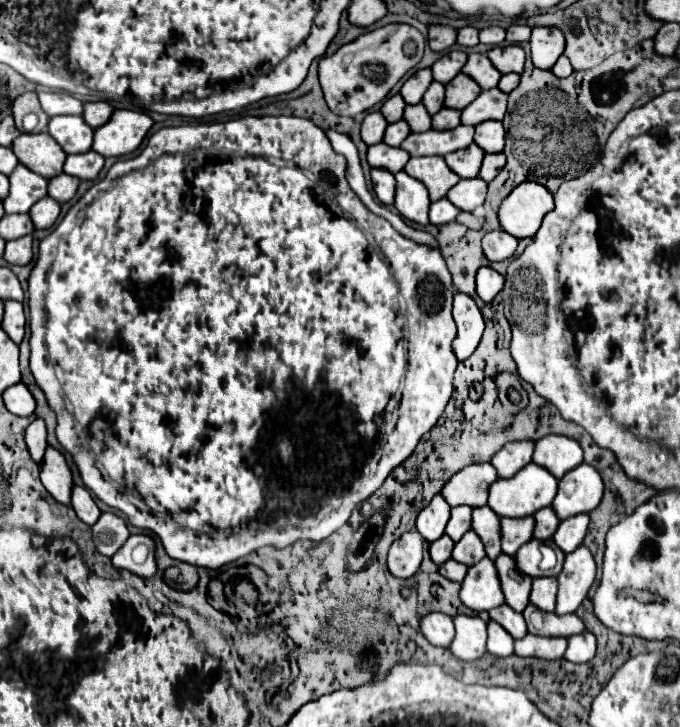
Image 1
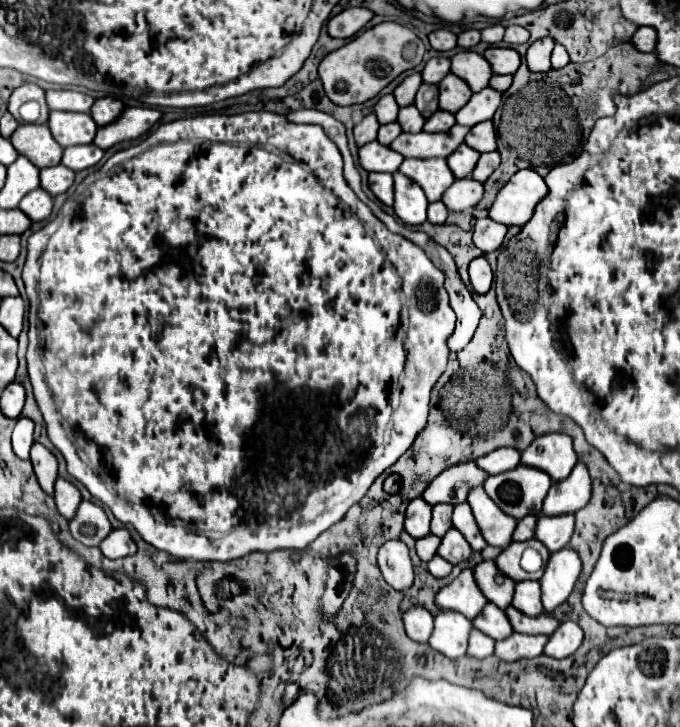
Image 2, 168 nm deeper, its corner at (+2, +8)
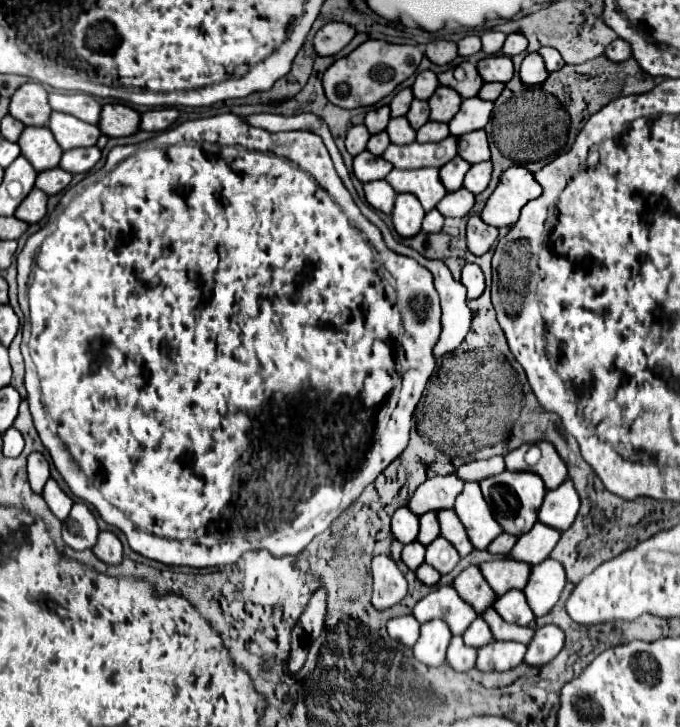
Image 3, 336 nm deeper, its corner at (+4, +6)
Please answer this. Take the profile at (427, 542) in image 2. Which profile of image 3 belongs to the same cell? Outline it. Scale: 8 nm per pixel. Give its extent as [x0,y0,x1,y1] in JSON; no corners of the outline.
[401,542,425,570]

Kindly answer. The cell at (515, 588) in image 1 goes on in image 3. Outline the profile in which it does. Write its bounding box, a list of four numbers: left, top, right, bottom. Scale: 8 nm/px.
[453,566,495,614]

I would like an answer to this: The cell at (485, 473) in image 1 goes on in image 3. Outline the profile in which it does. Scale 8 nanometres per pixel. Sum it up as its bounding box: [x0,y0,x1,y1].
[407,474,465,516]

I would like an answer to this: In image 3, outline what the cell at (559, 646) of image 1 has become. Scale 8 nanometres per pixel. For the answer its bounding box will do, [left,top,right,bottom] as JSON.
[477,642,527,672]

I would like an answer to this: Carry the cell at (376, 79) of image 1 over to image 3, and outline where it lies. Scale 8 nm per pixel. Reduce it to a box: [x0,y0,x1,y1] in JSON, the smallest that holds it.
[323,40,423,108]

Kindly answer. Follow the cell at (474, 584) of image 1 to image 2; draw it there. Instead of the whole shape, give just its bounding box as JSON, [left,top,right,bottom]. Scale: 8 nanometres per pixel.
[437,568,487,620]

